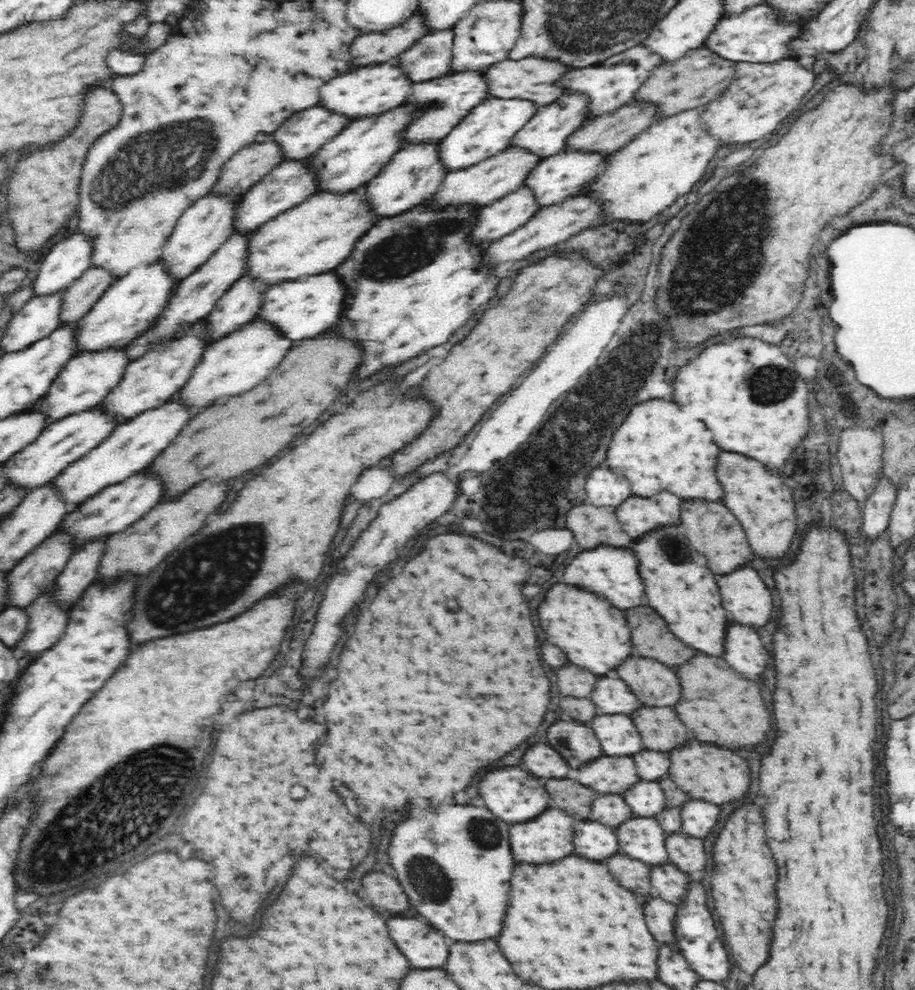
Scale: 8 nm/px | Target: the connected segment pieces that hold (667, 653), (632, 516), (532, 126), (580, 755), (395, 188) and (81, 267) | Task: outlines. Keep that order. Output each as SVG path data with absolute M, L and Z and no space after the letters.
M650 606L626 610L626 620L632 630L634 654L660 660L662 664L684 664L696 656L696 650L684 646L666 626L662 616Z
M662 492L654 498L632 496L618 506L616 514L632 540L640 540L644 534L660 526L680 526L682 500L670 492Z
M565 92L554 102L540 106L537 114L534 114L529 123L513 138L512 145L522 145L532 149L534 153L540 153L542 158L559 153L569 144L569 139L574 132L589 120L590 106L592 106L592 97L588 93Z
M558 722L548 728L548 742L552 748L558 748L562 756L566 756L572 768L586 766L588 762L604 756L600 742L592 728L574 724L574 722Z
M441 140L407 143L378 175L365 184L369 202L380 218L414 208L416 204L426 203L438 192L446 175L451 171L442 160L440 146Z
M73 232L64 240L56 243L50 251L44 256L40 270L33 278L33 295L45 295L53 293L58 289L68 288L76 279L81 278L92 265L92 256L94 254L94 241L82 232Z

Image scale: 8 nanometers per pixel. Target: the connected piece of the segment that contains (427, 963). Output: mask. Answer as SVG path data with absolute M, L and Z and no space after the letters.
M394 918L390 920L390 936L416 968L446 966L450 944L440 930L416 918Z

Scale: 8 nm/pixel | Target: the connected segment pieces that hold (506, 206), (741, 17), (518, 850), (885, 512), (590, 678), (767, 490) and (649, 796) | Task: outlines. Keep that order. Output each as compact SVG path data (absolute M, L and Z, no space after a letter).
M524 184L516 192L478 210L472 241L484 243L502 238L526 224L540 209L534 189Z
M765 3L752 8L745 8L744 12L732 13L722 17L716 24L712 34L705 40L705 44L720 53L722 57L732 61L766 61L771 63L782 59L788 59L792 52L792 42L798 40L804 34L804 28L810 19L813 19L819 11L816 11L806 20L786 21L780 17L776 7Z
M546 810L542 816L530 822L512 826L510 842L512 842L512 852L516 862L548 864L570 856L574 852L574 826L576 826L576 820L566 816L562 810Z
M880 474L878 488L874 494L866 500L861 509L863 526L861 532L865 538L874 542L878 536L882 536L888 530L890 516L897 497L896 487L883 474Z
M564 666L556 672L556 684L564 696L574 698L588 698L598 684L600 676L586 672L586 668L578 666Z
M722 452L718 460L718 478L722 480L722 486L726 490L724 502L746 528L746 536L752 550L768 558L784 558L786 552L790 554L792 544L796 540L794 536L798 530L798 520L796 520L794 494L782 482L782 478L770 474L766 466L758 460L728 452Z
M642 782L624 794L634 817L652 818L666 809L666 796L658 782Z

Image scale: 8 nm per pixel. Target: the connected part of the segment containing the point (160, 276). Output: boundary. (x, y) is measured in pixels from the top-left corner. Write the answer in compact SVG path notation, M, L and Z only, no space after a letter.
M158 258L143 265L133 267L126 276L116 279L94 308L78 321L78 352L93 351L110 345L126 346L142 338L144 332L148 332L158 323L158 316L166 311L166 306L178 290L180 280L174 279L166 259Z

